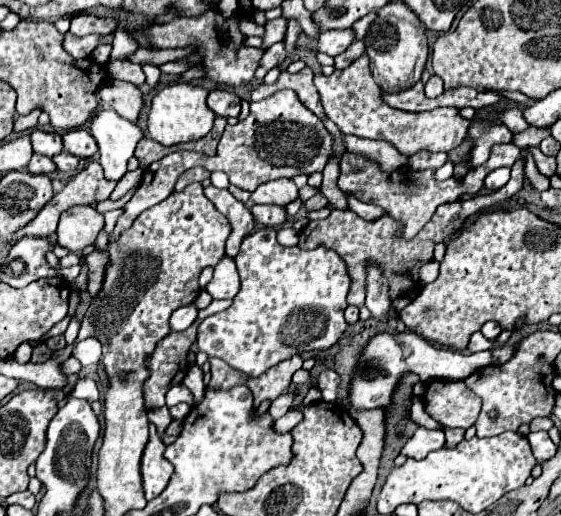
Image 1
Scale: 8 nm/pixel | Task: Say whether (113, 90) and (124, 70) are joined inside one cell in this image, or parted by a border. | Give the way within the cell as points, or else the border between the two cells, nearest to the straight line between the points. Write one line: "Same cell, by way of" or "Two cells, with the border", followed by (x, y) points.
Two cells, with the border (109, 79), (133, 83), (134, 85), (137, 85), (139, 88), (142, 88)

